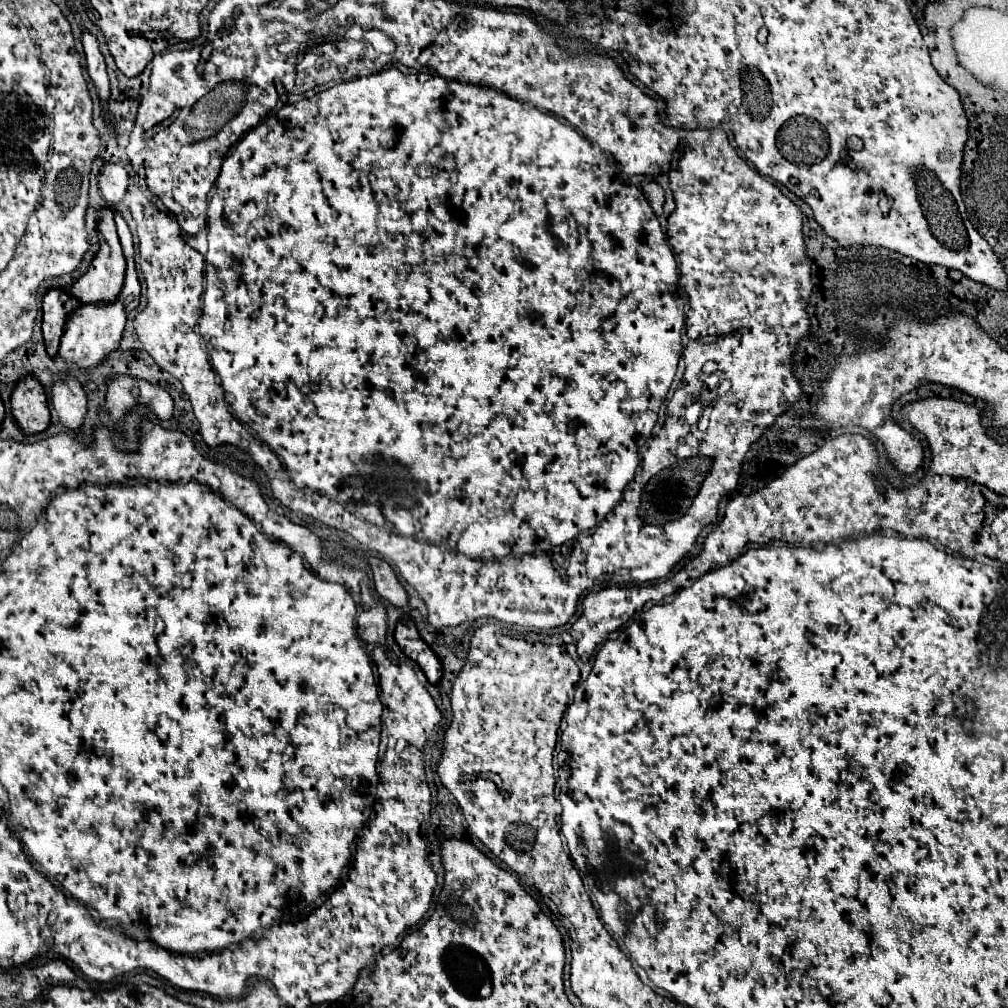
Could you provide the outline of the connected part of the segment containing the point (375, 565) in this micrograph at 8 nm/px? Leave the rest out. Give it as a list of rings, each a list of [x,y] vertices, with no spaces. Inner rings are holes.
[[[368,557],[368,563],[374,571],[374,583],[376,583],[376,591],[390,601],[396,607],[406,607],[408,605],[408,593],[404,591],[404,587],[400,585],[400,581],[396,579],[392,567],[378,557]]]

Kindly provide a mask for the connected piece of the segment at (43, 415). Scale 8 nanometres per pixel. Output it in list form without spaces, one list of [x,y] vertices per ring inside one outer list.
[[[28,375],[12,391],[12,415],[24,433],[40,433],[50,425],[48,397],[42,383]]]

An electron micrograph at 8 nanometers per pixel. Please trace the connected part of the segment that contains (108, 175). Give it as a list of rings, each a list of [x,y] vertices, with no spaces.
[[[108,163],[98,175],[98,187],[108,205],[116,205],[122,201],[128,189],[128,173],[122,165]]]

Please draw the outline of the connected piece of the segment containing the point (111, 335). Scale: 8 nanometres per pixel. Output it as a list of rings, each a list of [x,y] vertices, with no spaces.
[[[116,211],[114,213],[116,219],[116,227],[118,227],[118,237],[124,249],[124,257],[126,257],[126,281],[124,287],[120,291],[120,295],[116,297],[116,301],[110,303],[88,303],[88,305],[80,305],[76,307],[68,319],[66,319],[66,327],[64,327],[64,335],[62,335],[62,343],[60,343],[60,355],[62,359],[76,363],[80,367],[92,367],[98,365],[110,351],[120,347],[120,339],[122,339],[122,331],[124,331],[124,323],[126,317],[132,309],[138,307],[138,299],[140,299],[140,281],[136,275],[136,267],[134,267],[134,241],[132,241],[132,233],[124,221],[124,217]]]

